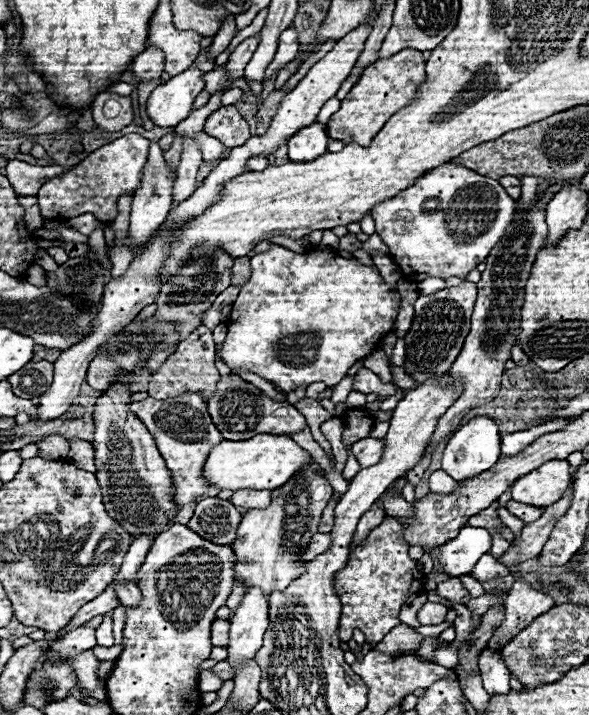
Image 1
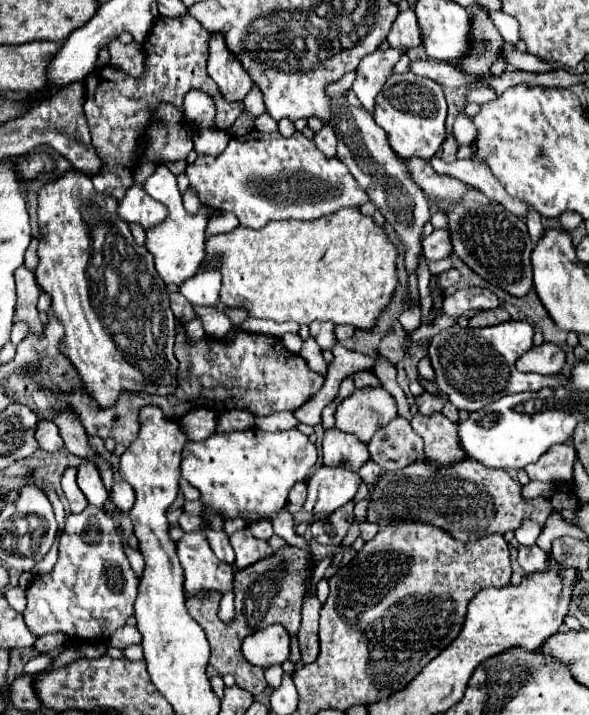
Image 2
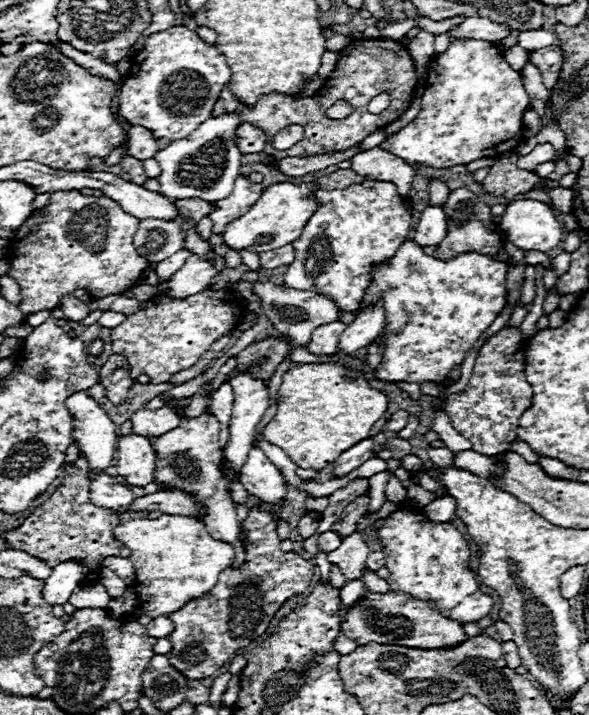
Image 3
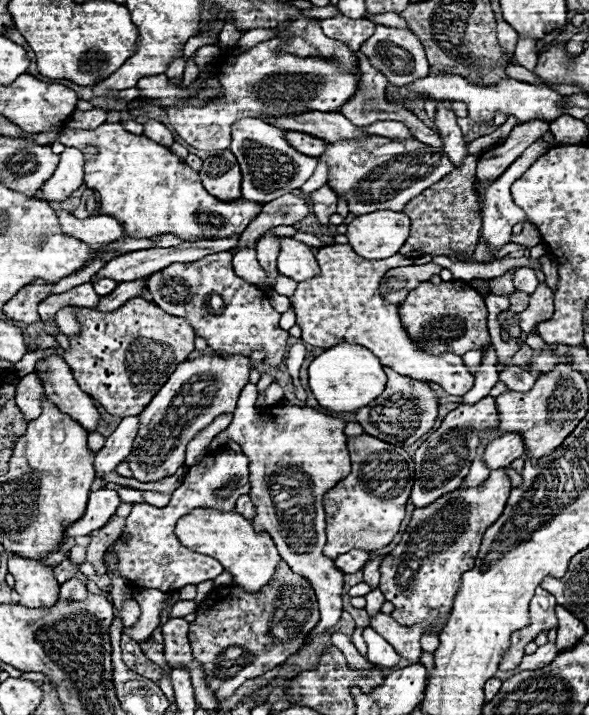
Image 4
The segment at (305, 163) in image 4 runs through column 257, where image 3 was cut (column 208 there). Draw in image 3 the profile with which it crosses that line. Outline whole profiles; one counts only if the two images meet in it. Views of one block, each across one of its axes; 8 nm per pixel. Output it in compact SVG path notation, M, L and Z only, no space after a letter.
M240 110L232 112L230 116L212 116L210 120L202 122L188 138L174 140L166 148L158 150L154 158L162 168L162 174L158 176L162 194L170 200L200 196L206 202L216 202L228 196L236 178L240 176L242 154L236 146L236 130L240 124Z

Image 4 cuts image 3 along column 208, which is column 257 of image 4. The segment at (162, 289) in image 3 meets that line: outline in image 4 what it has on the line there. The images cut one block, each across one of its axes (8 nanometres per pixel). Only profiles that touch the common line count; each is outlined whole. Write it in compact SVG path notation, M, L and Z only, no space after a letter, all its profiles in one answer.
M248 244L248 246L242 246L236 254L234 254L234 270L240 278L244 278L248 284L254 284L254 286L262 286L266 284L268 286L268 276L266 272L260 268L258 260L256 260L256 250L254 250L254 244Z

